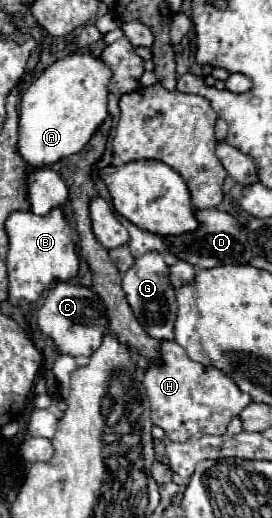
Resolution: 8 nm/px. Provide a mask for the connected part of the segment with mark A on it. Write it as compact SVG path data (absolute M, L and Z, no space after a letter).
M73 52L53 62L45 72L21 94L19 106L19 142L17 152L33 166L49 166L63 156L79 152L93 132L107 118L107 82L111 70L91 54Z

